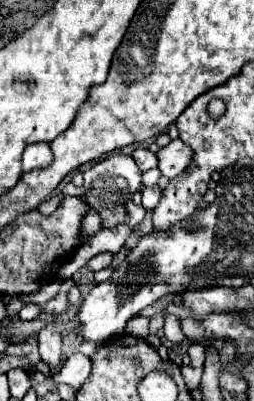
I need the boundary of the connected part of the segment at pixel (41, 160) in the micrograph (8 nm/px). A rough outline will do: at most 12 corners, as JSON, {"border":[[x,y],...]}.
{"border":[[33,143],[23,151],[23,171],[47,167],[49,145]]}

